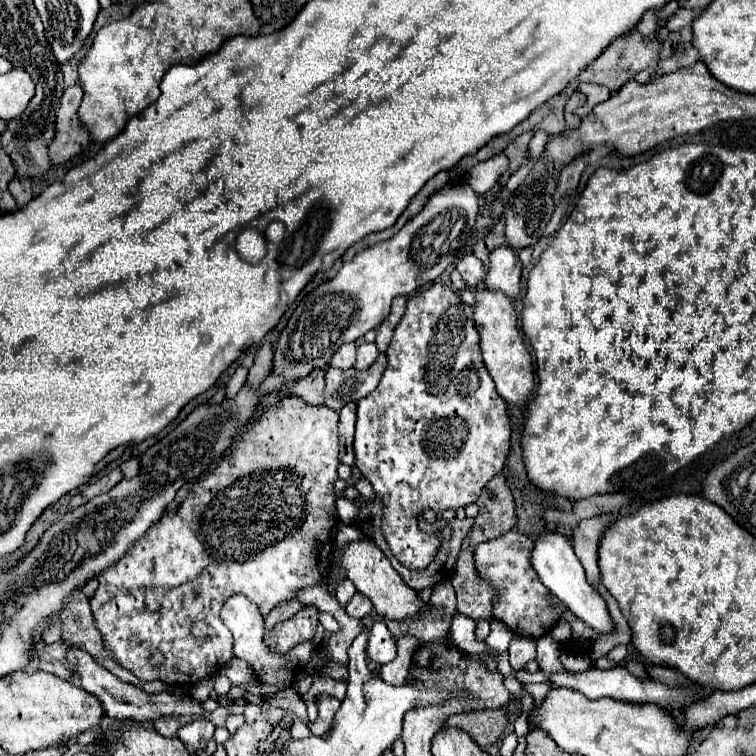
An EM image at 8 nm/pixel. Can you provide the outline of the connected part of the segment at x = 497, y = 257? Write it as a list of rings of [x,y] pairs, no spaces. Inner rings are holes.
[[[500,246],[490,254],[490,270],[484,284],[488,290],[498,290],[514,300],[520,294],[520,270],[522,264],[516,250],[510,246]]]

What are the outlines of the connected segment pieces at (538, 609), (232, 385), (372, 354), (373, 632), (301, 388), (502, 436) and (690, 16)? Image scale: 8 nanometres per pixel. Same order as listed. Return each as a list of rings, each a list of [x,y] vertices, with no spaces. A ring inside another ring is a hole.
[[[512,528],[504,536],[478,546],[474,552],[474,560],[480,576],[490,580],[500,592],[498,606],[494,608],[494,618],[508,624],[514,634],[540,638],[542,634],[552,630],[552,626],[558,622],[558,614],[550,608],[550,592],[546,592],[546,586],[538,580],[530,564],[532,544],[532,538]]]
[[[238,368],[234,374],[232,374],[232,378],[230,378],[230,382],[228,382],[228,386],[226,386],[226,390],[228,390],[228,394],[226,394],[226,398],[234,398],[234,394],[242,388],[242,384],[244,384],[244,380],[242,378],[246,378],[246,370],[244,368]]]
[[[360,342],[358,346],[358,358],[356,358],[356,368],[358,370],[364,370],[368,368],[376,358],[378,358],[378,348],[376,344],[370,344],[370,342]]]
[[[376,622],[370,628],[370,638],[368,638],[368,646],[366,646],[366,658],[376,662],[376,664],[386,664],[386,662],[392,662],[396,658],[394,638],[392,638],[392,634],[386,628],[384,622]]]
[[[322,368],[318,370],[312,370],[306,378],[286,386],[284,390],[290,392],[292,396],[298,396],[302,398],[304,402],[308,404],[314,404],[314,406],[324,406],[324,388],[326,388],[326,380],[324,380],[326,372]]]
[[[432,284],[428,290],[412,294],[386,354],[388,368],[378,388],[358,402],[354,436],[356,468],[368,478],[376,496],[384,502],[382,530],[392,554],[410,570],[422,570],[434,560],[442,544],[420,540],[418,514],[424,508],[458,510],[476,502],[486,482],[504,468],[512,430],[506,402],[496,394],[494,382],[482,360],[480,334],[472,318],[472,306],[468,306],[452,288]],[[386,482],[390,482],[390,498],[386,498]]]
[[[678,8],[678,12],[674,14],[674,16],[670,16],[670,20],[668,20],[668,30],[672,30],[672,32],[678,32],[680,28],[684,28],[684,26],[690,26],[692,22],[694,22],[694,18],[698,18],[700,16],[700,12],[702,10],[690,10],[690,8]]]

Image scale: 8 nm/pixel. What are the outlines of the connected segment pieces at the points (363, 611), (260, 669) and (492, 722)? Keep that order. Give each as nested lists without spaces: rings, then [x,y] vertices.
[[[356,592],[356,594],[352,596],[352,600],[346,604],[346,614],[352,616],[352,618],[364,618],[364,616],[370,614],[370,610],[372,610],[370,598],[366,598],[366,596],[360,594],[360,592]]]
[[[236,594],[236,596],[228,598],[228,600],[224,602],[224,606],[222,606],[220,616],[222,616],[222,622],[228,626],[228,630],[230,630],[232,636],[234,636],[234,656],[246,660],[246,662],[254,668],[256,678],[258,678],[260,682],[264,680],[264,682],[270,682],[270,684],[280,684],[280,682],[284,682],[284,680],[294,680],[296,668],[292,668],[290,672],[280,672],[282,666],[284,666],[288,660],[294,660],[294,658],[298,660],[298,666],[302,666],[302,664],[310,658],[310,654],[314,652],[312,642],[304,642],[304,644],[296,646],[296,648],[290,652],[290,656],[276,656],[276,654],[270,654],[268,648],[266,648],[264,642],[262,642],[264,618],[262,618],[258,606],[256,606],[250,598],[246,598],[244,594]]]
[[[474,710],[448,716],[442,728],[460,728],[470,734],[478,746],[484,748],[486,744],[496,744],[506,726],[506,720],[508,718],[504,710]]]

